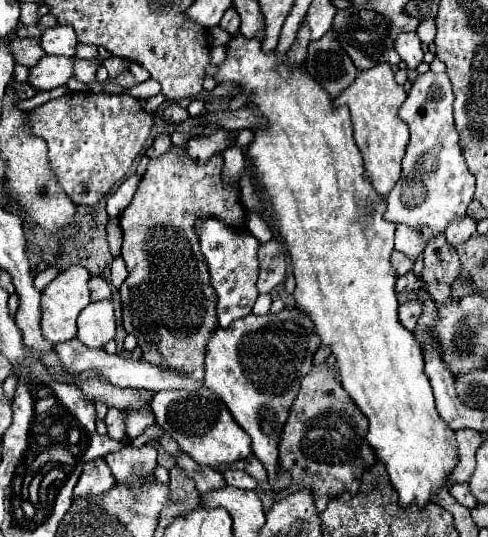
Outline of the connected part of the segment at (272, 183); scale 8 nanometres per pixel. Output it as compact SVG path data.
M237 34L229 42L227 58L219 66L215 80L233 80L243 84L243 92L253 94L251 104L255 104L267 118L267 128L255 130L255 140L249 146L249 158L255 166L257 182L261 190L265 190L265 198L273 204L273 218L291 252L293 274L297 280L293 296L297 306L311 314L323 344L331 346L337 356L343 388L369 418L367 440L377 458L385 464L393 488L399 492L399 506L405 510L411 506L423 510L427 504L435 502L435 494L439 490L451 488L449 476L459 462L459 452L455 432L435 410L433 390L423 370L423 352L415 344L413 334L405 330L397 318L397 276L389 264L395 224L385 222L385 202L363 176L363 158L353 140L349 110L345 106L333 108L329 94L303 68L289 72L285 64L287 56L281 60L283 62L279 66L275 52L263 54L257 38L247 40Z

